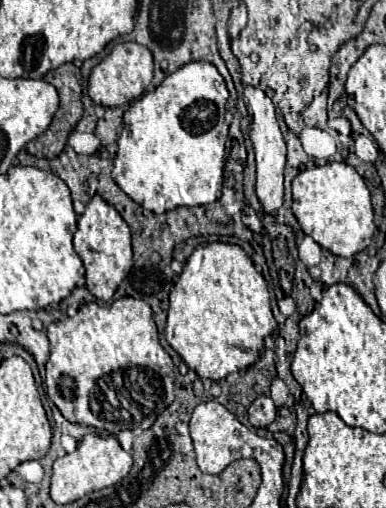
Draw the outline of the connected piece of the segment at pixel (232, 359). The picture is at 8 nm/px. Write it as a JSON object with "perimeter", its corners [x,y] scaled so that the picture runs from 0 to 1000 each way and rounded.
{"perimeter":[[[547,476],[510,484],[484,508],[464,551],[438,579],[438,614],[427,642],[427,669],[479,709],[479,717],[510,732],[516,744],[578,748],[598,732],[640,728],[676,697],[681,669],[718,646],[702,614],[702,583],[681,543],[661,531],[650,508],[614,480]]]}

